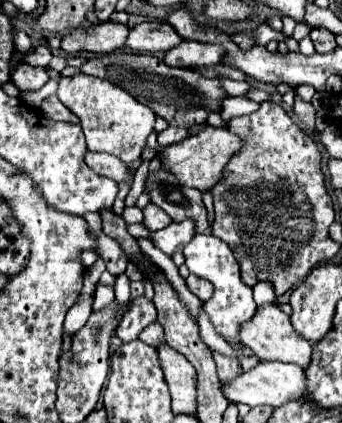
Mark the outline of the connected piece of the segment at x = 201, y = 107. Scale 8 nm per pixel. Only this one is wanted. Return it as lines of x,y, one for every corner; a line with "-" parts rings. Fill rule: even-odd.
115,51
109,55
97,55
87,59
81,67
83,73
113,81
123,87
143,105
149,105
157,117
163,117
169,125
175,127
193,127
207,123
209,113
223,111
223,99
229,97
221,85
221,81
207,79
191,69
175,69
163,63
163,53
123,53

